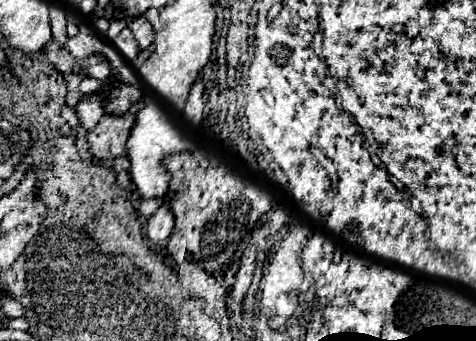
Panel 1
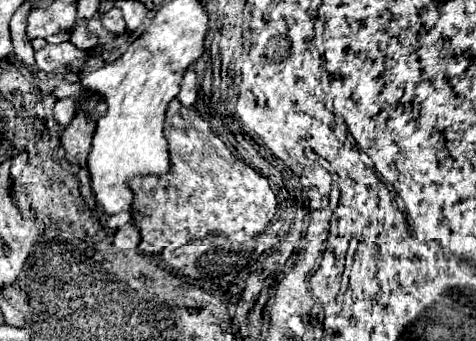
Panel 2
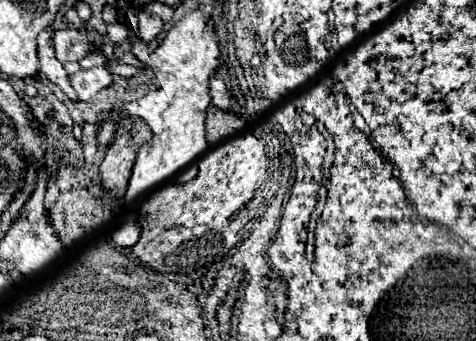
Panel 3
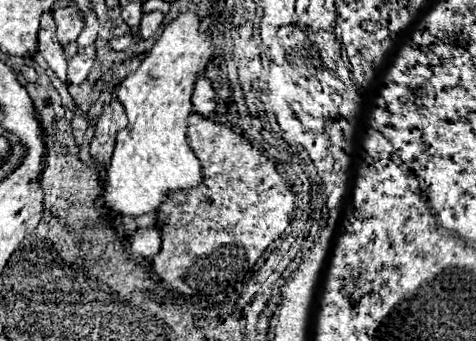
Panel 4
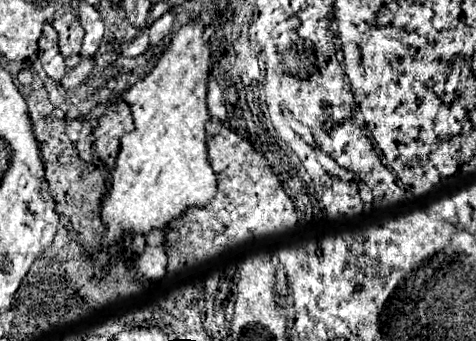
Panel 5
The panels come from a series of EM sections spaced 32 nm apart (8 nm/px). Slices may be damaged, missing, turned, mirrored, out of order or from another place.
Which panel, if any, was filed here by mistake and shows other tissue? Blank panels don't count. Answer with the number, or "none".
none

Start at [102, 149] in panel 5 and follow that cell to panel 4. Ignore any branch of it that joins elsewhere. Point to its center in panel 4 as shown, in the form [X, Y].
[103, 143]

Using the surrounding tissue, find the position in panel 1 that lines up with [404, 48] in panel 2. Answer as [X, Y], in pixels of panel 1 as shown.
[402, 55]

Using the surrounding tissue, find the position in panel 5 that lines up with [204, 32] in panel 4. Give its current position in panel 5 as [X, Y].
[211, 35]

